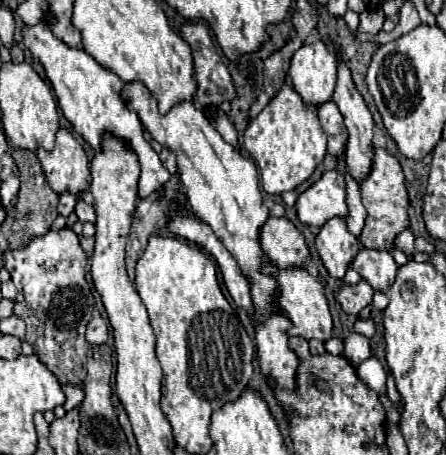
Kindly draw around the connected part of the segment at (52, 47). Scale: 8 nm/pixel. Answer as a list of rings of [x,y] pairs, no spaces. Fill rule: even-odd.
[[[40,22],[36,26],[26,26],[24,28],[24,44],[30,48],[30,52],[42,62],[46,76],[56,92],[58,106],[62,108],[62,114],[66,120],[74,126],[74,130],[98,152],[102,146],[102,138],[106,134],[124,140],[134,154],[138,156],[142,174],[140,174],[140,188],[138,188],[138,198],[148,198],[152,192],[158,192],[158,198],[164,198],[164,186],[170,180],[170,172],[162,166],[158,154],[152,150],[152,146],[144,140],[144,128],[134,110],[128,108],[126,100],[122,98],[124,82],[102,68],[90,54],[84,50],[68,48],[64,46],[54,34],[50,32],[46,22]]]

